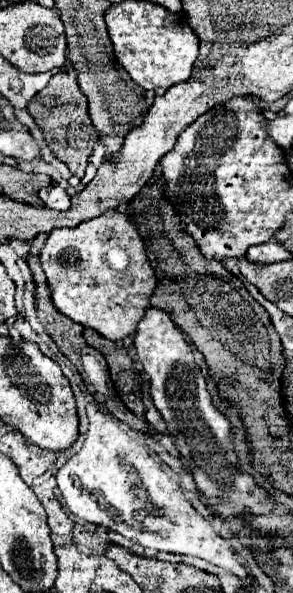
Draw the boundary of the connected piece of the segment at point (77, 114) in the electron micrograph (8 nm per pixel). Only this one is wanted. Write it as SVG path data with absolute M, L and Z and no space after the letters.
M58 72L48 82L48 86L44 90L40 90L40 94L36 94L28 102L28 112L34 118L34 122L40 126L44 140L50 146L50 150L54 152L54 156L60 162L64 162L74 176L82 178L84 170L88 166L88 158L92 154L92 148L98 140L98 132L96 132L94 124L90 122L88 104L86 104L84 94L80 92L76 78L70 76L68 72Z

